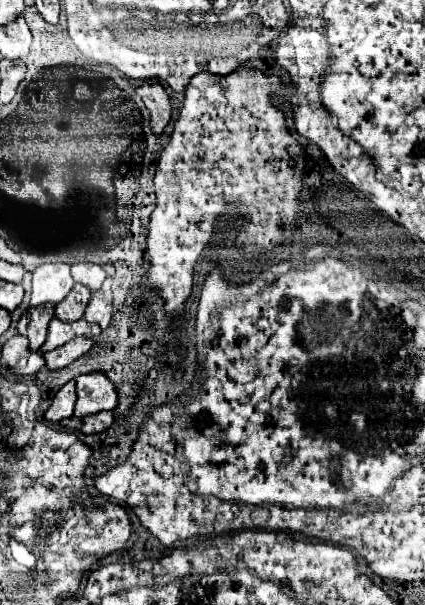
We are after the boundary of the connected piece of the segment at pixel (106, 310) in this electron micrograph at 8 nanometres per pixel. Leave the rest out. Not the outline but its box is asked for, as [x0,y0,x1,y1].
[84,278,112,330]

